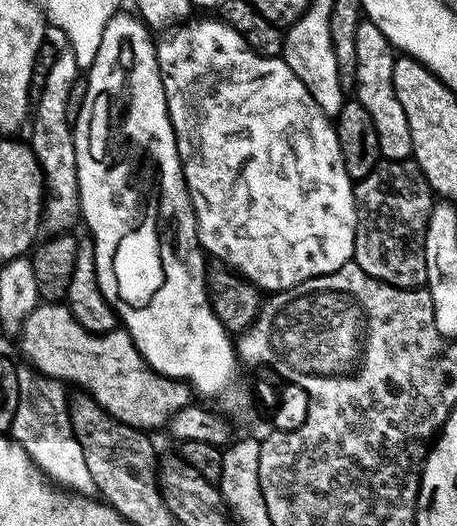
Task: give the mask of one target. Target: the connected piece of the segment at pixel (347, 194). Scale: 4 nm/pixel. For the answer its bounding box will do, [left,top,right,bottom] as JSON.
[156,16,356,292]

